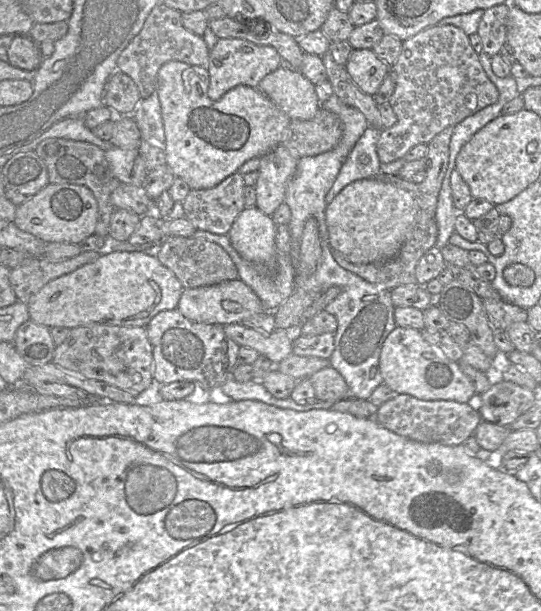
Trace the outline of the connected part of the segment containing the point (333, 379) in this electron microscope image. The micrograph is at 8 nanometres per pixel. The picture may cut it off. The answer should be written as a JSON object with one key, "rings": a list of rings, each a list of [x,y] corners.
{"rings":[[[333,367],[323,368],[307,378],[318,401],[337,402],[349,397],[349,388],[343,376]]]}

